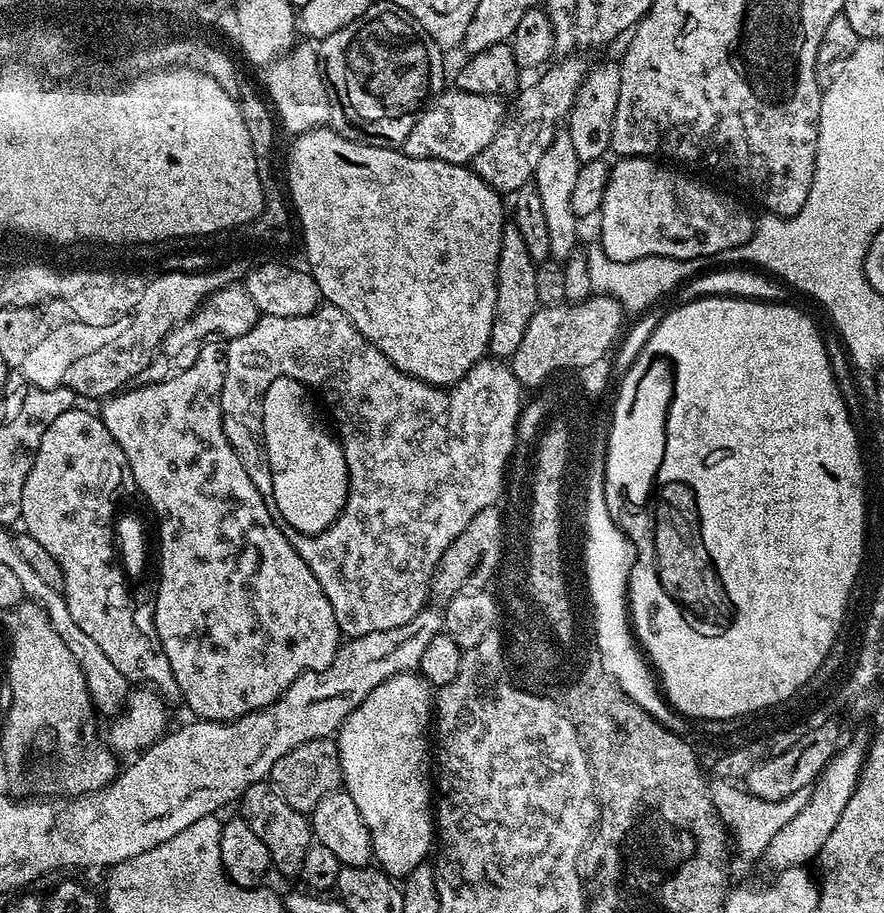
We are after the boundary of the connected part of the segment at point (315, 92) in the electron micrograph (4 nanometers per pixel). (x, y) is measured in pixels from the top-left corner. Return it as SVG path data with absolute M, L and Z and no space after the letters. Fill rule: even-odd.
M293 46L283 56L273 60L263 69L264 88L267 99L278 117L279 123L291 134L309 132L323 128L332 119L330 94L326 94L326 82L320 66L320 58L315 47L300 48ZM284 123L284 126L283 126Z

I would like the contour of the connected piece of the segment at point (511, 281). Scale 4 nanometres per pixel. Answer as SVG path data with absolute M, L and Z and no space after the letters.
M505 223L502 230L502 250L498 256L498 302L494 306L494 326L490 328L488 343L488 352L497 360L507 361L515 355L522 338L526 335L526 326L530 326L530 318L534 318L536 309L541 307L535 277L537 265L537 261L530 258L530 250L526 250L526 242L522 240L522 234L516 223Z

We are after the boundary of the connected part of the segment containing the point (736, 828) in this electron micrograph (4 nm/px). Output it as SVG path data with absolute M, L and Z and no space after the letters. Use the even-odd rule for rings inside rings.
M715 776L708 780L708 789L714 808L723 822L725 831L733 847L746 858L759 859L765 852L766 846L787 822L801 812L805 797L803 793L791 795L790 798L780 799L770 803L751 795L747 789L728 780L718 779Z

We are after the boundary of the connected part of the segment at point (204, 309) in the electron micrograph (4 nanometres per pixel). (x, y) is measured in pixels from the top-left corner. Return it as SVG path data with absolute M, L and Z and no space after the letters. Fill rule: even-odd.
M233 282L216 292L211 292L200 309L186 322L182 322L170 334L166 334L160 347L156 349L152 361L146 366L142 380L146 384L157 384L174 378L182 370L190 370L202 350L210 340L227 342L246 334L256 325L258 313L250 294L239 283Z

